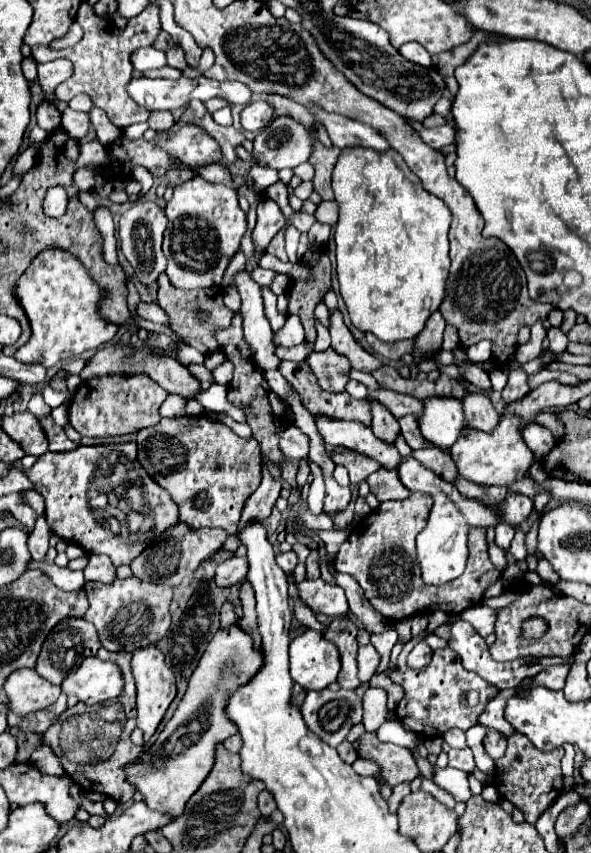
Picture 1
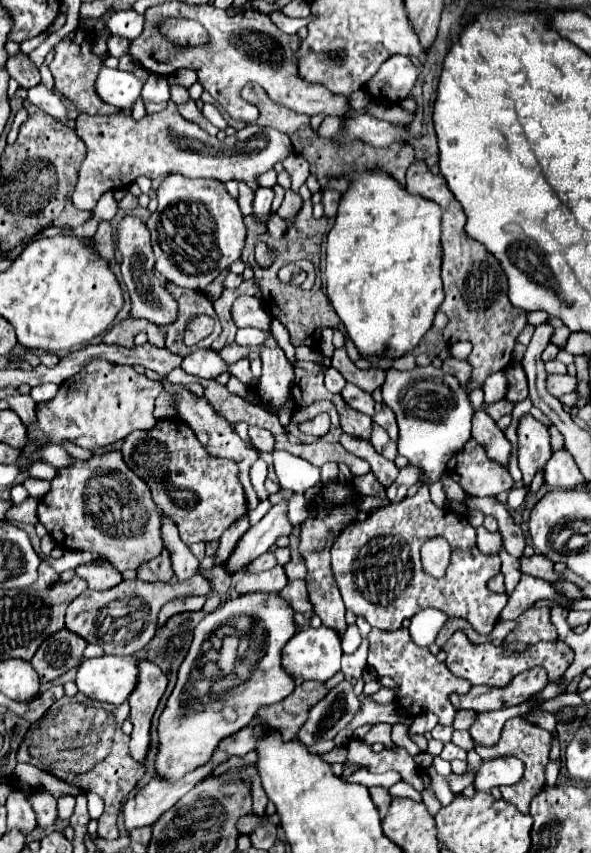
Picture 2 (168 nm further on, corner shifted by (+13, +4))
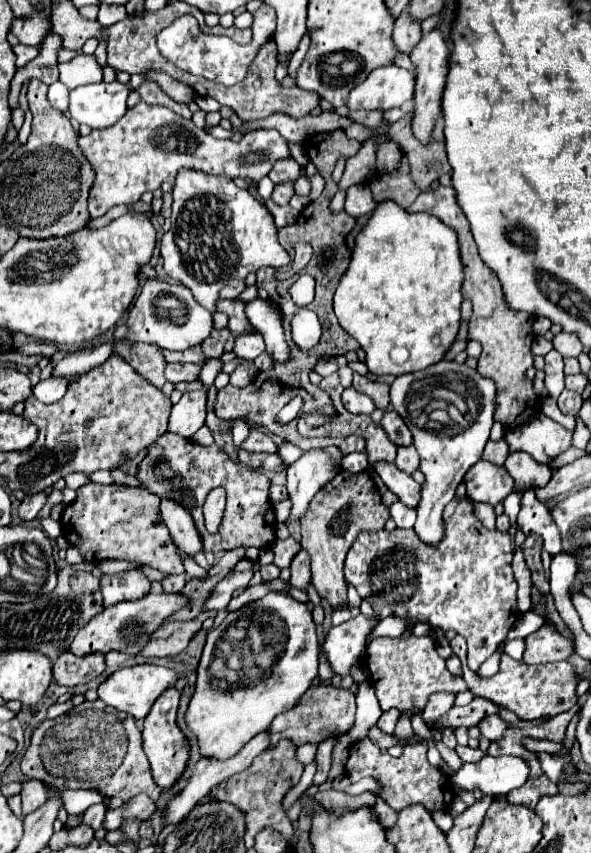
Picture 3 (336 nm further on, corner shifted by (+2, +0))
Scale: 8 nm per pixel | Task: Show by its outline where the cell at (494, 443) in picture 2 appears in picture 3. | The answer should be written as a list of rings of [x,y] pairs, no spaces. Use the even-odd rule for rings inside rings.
[[[517,451],[505,459],[505,469],[515,481],[515,491],[527,491],[531,487],[545,487],[551,479],[551,467],[537,463],[531,455]]]

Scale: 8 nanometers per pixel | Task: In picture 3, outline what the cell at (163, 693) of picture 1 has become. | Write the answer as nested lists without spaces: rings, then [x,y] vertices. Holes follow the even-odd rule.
[[[169,687],[153,703],[153,707],[151,707],[151,711],[149,711],[147,719],[145,719],[145,729],[143,729],[143,749],[145,749],[145,755],[149,759],[153,779],[163,789],[169,789],[177,781],[177,777],[183,773],[183,769],[187,765],[187,757],[189,757],[187,739],[185,739],[185,735],[179,731],[179,727],[175,723],[177,707],[179,707],[179,691],[175,687]]]

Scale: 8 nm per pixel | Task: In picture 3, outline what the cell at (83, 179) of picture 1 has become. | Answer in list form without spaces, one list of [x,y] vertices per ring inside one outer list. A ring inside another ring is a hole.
[[[143,101],[139,105],[127,109],[127,113],[113,127],[93,129],[87,137],[79,137],[79,147],[83,149],[87,161],[93,165],[93,169],[97,173],[95,183],[89,191],[89,213],[91,213],[91,217],[105,215],[107,209],[111,209],[113,205],[137,203],[141,193],[155,191],[161,187],[161,183],[173,185],[179,169],[195,169],[195,171],[207,173],[207,175],[227,175],[231,179],[241,177],[245,181],[257,183],[269,175],[273,163],[277,163],[279,159],[287,159],[287,155],[291,155],[287,141],[275,129],[251,131],[251,133],[243,135],[241,141],[217,139],[217,137],[209,135],[205,129],[195,127],[191,119],[183,119],[165,107],[147,105]]]

